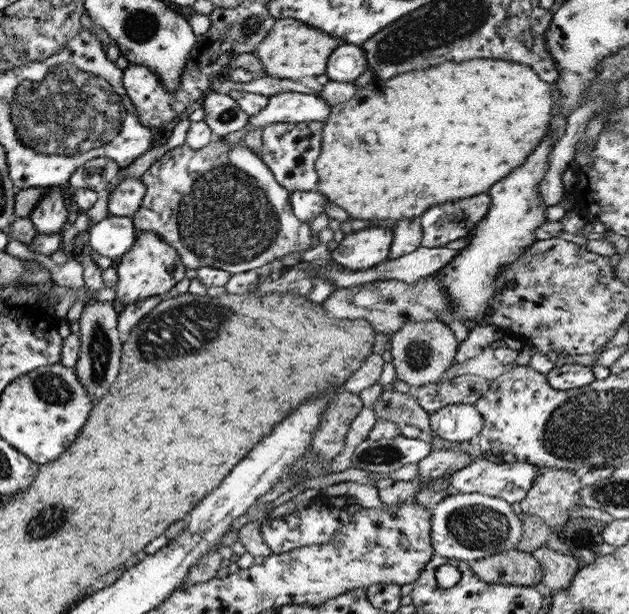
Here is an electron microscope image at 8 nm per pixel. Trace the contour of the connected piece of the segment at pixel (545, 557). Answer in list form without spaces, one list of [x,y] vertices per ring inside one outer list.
[[[544,545],[532,555],[542,567],[542,586],[546,590],[565,589],[568,583],[572,583],[576,571],[580,569],[578,561],[572,556],[550,550]]]

